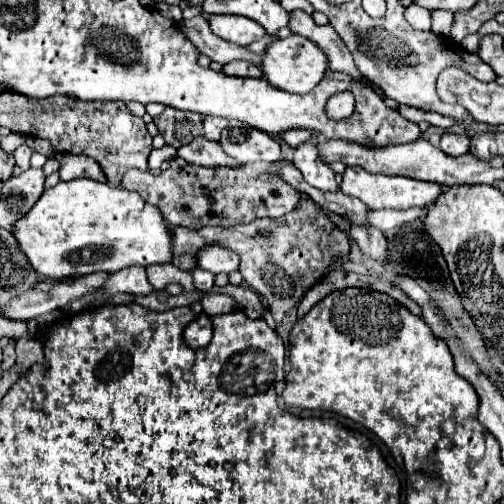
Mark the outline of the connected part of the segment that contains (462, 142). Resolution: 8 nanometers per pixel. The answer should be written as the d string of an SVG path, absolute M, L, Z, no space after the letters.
M445 134L441 138L441 150L449 156L463 156L471 148L471 138L469 136L459 136L459 134Z

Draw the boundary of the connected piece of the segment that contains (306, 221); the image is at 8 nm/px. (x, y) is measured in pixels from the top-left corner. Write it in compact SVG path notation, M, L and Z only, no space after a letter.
M301 194L301 200L295 210L281 218L257 218L251 224L233 228L207 226L203 230L189 230L177 226L173 228L173 234L177 266L181 270L193 270L197 266L195 256L203 246L217 244L237 252L241 258L241 276L253 278L253 282L247 284L261 294L261 298L267 302L271 316L277 322L281 322L283 316L293 306L297 306L305 292L323 278L323 274L337 256L349 256L351 252L349 236L341 232L329 218L329 214L319 208L307 194Z

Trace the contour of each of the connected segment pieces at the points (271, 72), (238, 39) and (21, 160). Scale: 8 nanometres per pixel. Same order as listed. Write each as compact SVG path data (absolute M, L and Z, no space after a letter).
M293 34L283 40L273 40L267 50L263 52L263 62L261 62L261 72L271 82L273 86L279 86L281 90L295 92L295 94L307 94L311 86L317 86L319 80L327 72L327 58L325 54L307 38Z
M213 14L209 18L209 26L223 40L239 46L247 46L265 36L263 26L259 26L255 20L235 14Z
M23 144L23 146L19 146L15 152L13 152L13 156L15 156L15 160L17 160L17 166L21 168L21 170L27 170L29 168L29 158L31 158L31 148L27 146L27 144Z

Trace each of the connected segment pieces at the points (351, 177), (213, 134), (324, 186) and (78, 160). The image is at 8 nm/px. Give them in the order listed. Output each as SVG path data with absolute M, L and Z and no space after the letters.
M347 166L341 180L341 192L353 198L359 198L365 202L371 210L383 210L383 208L395 208L405 210L413 206L431 206L437 196L441 194L441 186L435 186L433 182L419 182L413 178L403 176L383 176L383 174L369 174L361 170L359 166Z
M205 116L203 118L203 132L207 138L211 140L219 140L219 134L221 130L227 126L227 120L225 118L215 118L215 116Z
M311 138L309 142L301 144L295 148L295 166L301 170L305 182L313 188L319 188L323 192L337 192L339 186L335 182L335 172L331 170L329 164L319 160L315 152L315 142L317 138Z
M55 154L55 158L59 160L61 168L59 168L59 176L61 180L75 180L75 178L91 178L91 180L99 180L99 182L107 182L105 174L101 170L101 166L91 158L91 156L73 156L73 154Z

